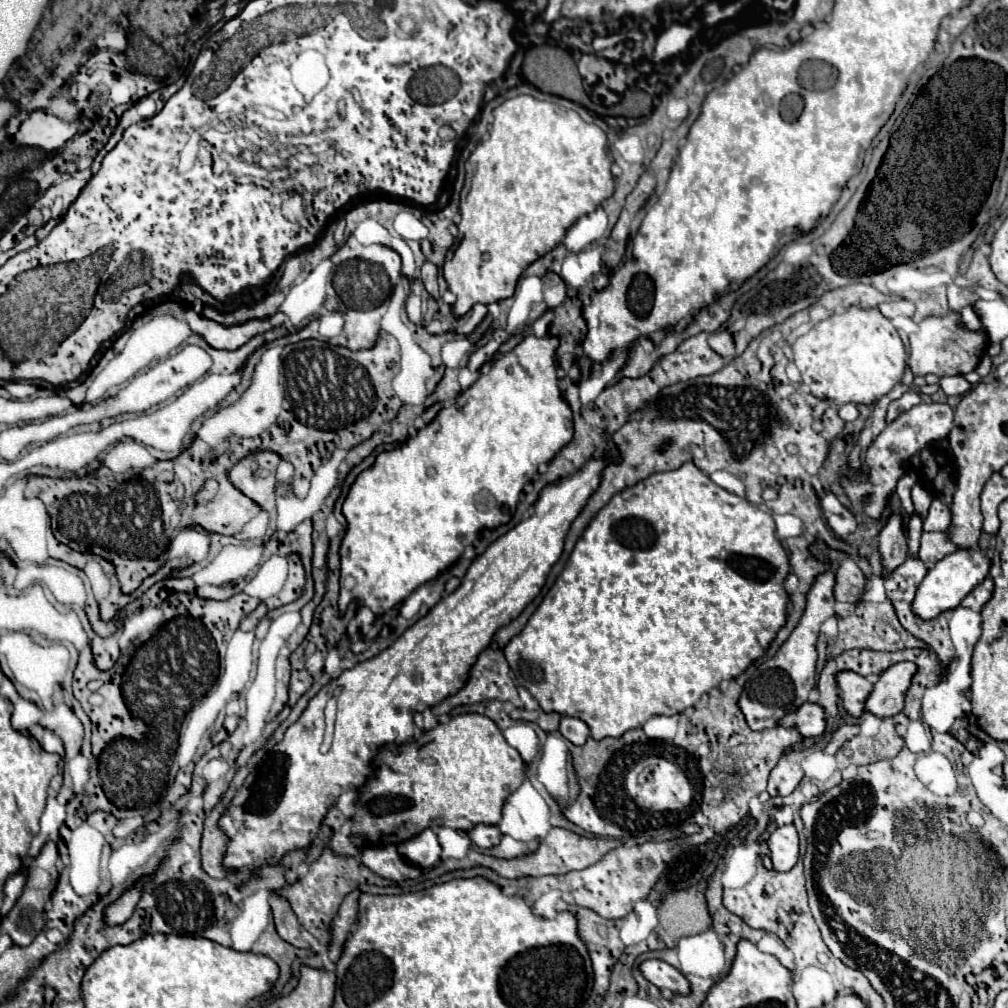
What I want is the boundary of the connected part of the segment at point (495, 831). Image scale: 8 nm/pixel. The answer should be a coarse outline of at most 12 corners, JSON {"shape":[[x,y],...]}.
{"shape":[[477,825],[469,837],[477,847],[495,847],[503,835],[497,825]]}

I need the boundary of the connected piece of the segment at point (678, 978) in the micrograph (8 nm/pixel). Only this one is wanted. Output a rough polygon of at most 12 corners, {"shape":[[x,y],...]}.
{"shape":[[661,959],[643,961],[639,971],[659,989],[689,993],[685,975]]}

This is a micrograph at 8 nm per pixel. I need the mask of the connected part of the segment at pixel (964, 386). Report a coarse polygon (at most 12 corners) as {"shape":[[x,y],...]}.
{"shape":[[961,375],[941,377],[945,395],[965,395],[971,389]]}

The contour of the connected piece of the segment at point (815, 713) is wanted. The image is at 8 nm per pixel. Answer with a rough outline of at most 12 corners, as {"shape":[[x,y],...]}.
{"shape":[[803,703],[779,725],[795,727],[803,737],[821,737],[825,713]]}

